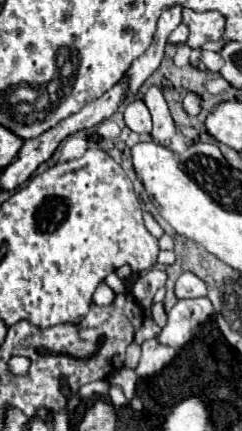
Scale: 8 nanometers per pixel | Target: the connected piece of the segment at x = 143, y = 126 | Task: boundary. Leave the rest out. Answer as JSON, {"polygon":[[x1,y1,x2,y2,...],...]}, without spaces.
{"polygon":[[133,100,127,104,125,112,125,124,137,132,137,134,151,134,151,114,143,100]]}

